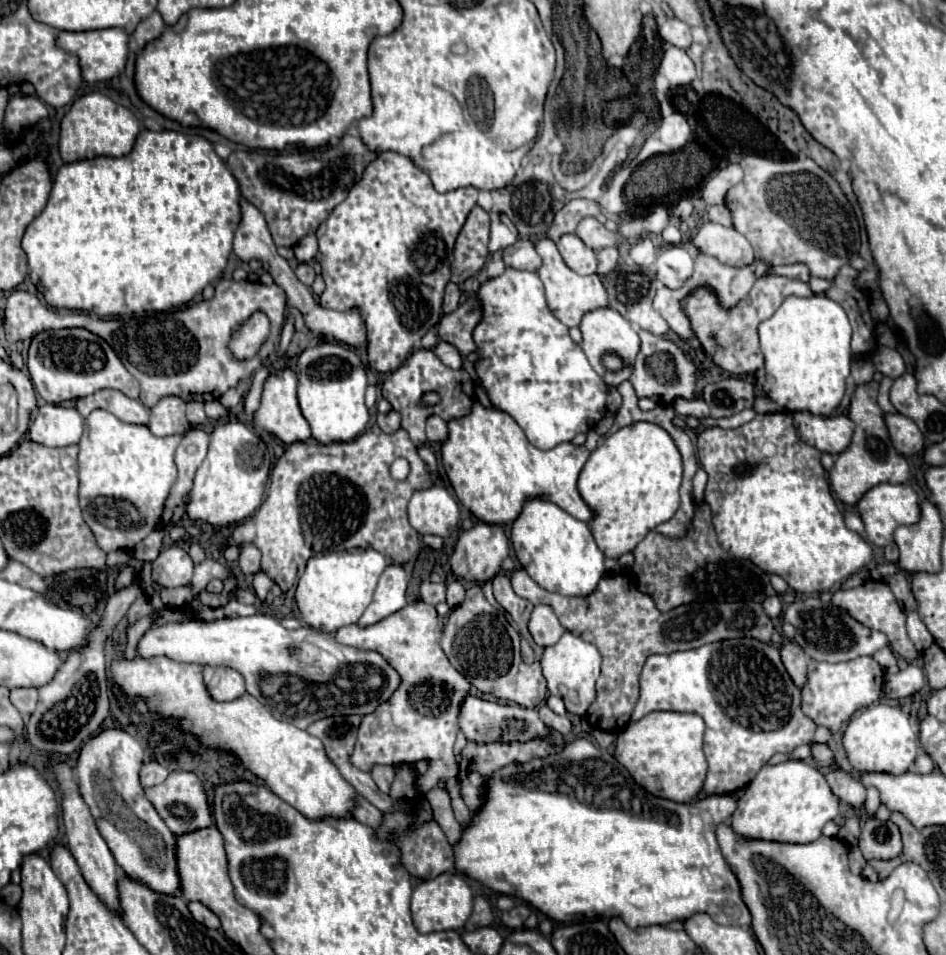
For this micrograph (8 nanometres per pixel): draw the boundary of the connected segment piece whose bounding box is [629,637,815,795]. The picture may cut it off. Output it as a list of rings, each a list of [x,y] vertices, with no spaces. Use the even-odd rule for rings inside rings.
[[[743,637],[743,639],[727,639],[723,643],[711,643],[707,647],[677,651],[669,655],[651,655],[645,661],[641,671],[641,697],[629,719],[629,723],[639,721],[643,715],[653,711],[681,711],[681,713],[697,713],[703,717],[705,729],[705,757],[709,761],[707,779],[703,785],[705,795],[729,795],[741,787],[747,787],[759,769],[775,755],[789,755],[795,745],[801,745],[811,739],[815,731],[815,723],[807,719],[801,711],[801,689],[793,683],[789,673],[785,671],[779,649],[769,643]],[[803,731],[811,731],[801,739]]]

